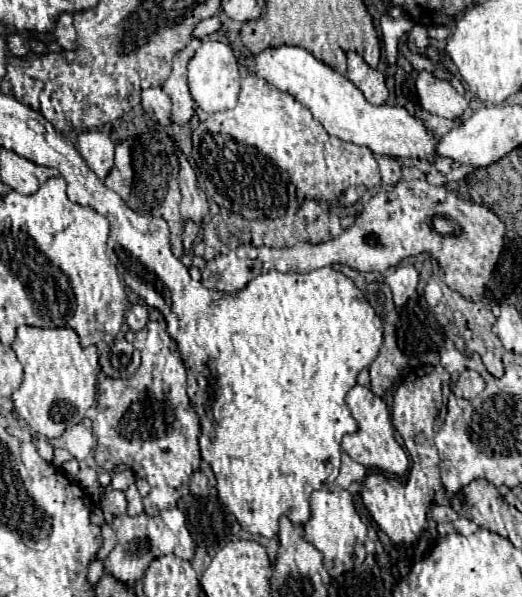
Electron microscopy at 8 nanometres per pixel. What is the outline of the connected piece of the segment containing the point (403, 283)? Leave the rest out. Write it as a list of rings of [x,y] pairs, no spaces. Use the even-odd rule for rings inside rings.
[[[411,263],[405,265],[397,265],[397,269],[393,271],[393,275],[385,277],[385,283],[391,287],[393,293],[393,301],[397,307],[405,305],[405,301],[415,295],[417,289],[417,281],[419,281],[419,273]]]

